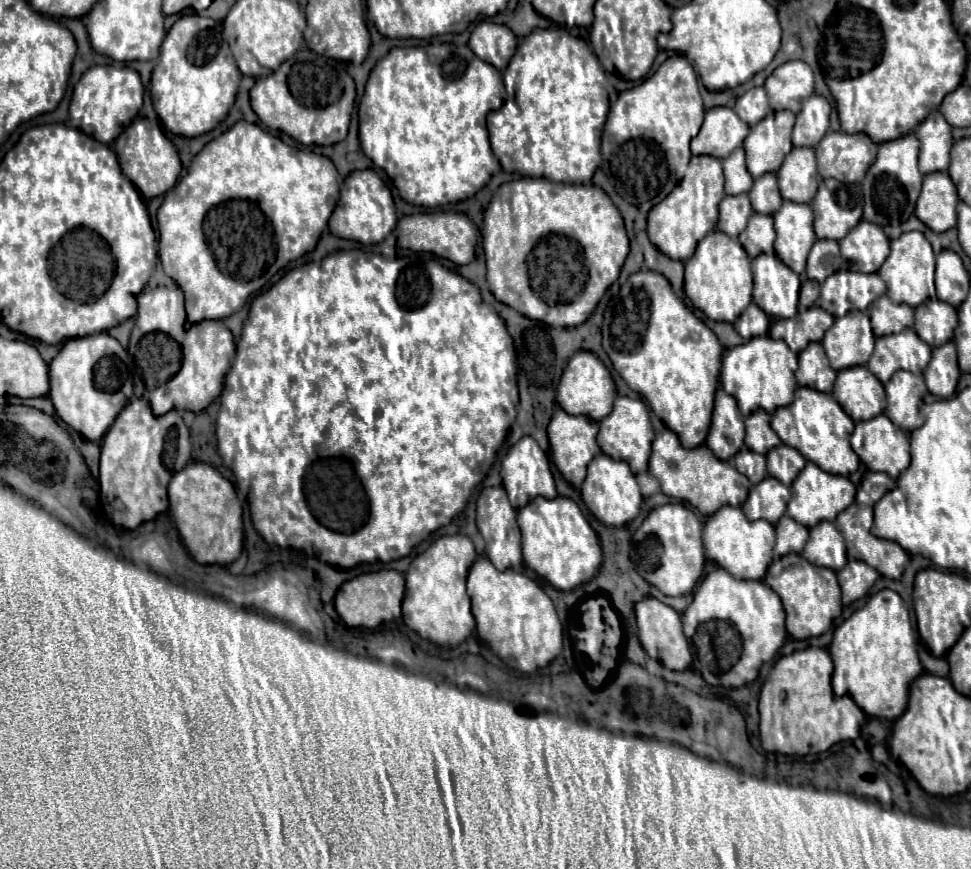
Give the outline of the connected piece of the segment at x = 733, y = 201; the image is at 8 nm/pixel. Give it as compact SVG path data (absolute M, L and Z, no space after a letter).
M746 193L726 195L720 203L720 219L716 229L722 233L728 233L730 237L738 237L752 213L754 211Z

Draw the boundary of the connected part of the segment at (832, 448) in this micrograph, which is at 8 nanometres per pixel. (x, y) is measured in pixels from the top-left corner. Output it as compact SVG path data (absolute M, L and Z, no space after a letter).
M800 387L796 391L796 399L788 407L780 407L772 415L772 429L778 437L798 449L808 461L816 463L820 469L836 475L850 475L858 469L860 459L850 447L850 435L854 429L854 421L842 411L836 399L828 393L820 393L810 387Z

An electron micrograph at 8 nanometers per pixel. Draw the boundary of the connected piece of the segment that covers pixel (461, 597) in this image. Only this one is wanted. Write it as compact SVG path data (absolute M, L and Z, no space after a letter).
M446 535L418 555L406 571L406 593L402 601L404 623L422 639L436 645L456 647L474 631L476 623L466 595L466 575L476 559L474 543L466 535Z

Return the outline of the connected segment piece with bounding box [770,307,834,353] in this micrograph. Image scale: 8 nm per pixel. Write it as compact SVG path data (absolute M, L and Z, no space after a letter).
M820 307L802 309L792 319L778 319L770 327L772 339L782 339L794 353L800 353L810 343L822 341L826 329L834 323L834 317Z

